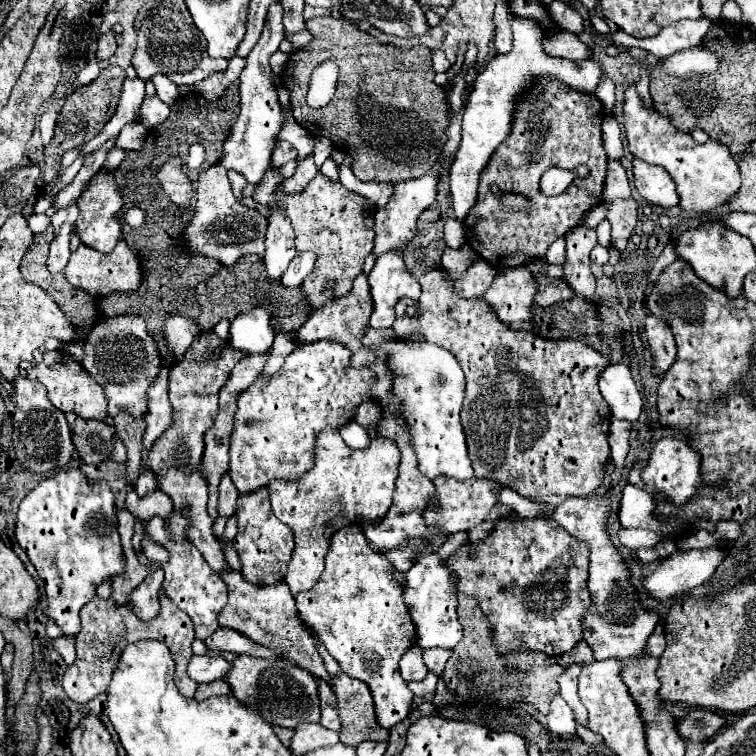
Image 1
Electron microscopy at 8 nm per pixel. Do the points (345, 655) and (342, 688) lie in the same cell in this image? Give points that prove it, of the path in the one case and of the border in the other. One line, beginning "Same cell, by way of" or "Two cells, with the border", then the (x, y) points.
Two cells, with the border (315, 630), (317, 638), (321, 639), (329, 654), (339, 663), (343, 672), (347, 676), (364, 680), (365, 684), (369, 685), (375, 703), (375, 711)

